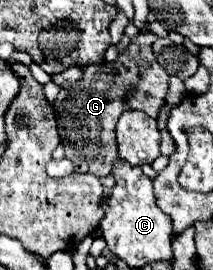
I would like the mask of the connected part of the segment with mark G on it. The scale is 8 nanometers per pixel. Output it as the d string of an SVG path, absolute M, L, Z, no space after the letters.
M145 25L137 37L131 39L129 47L119 53L115 63L89 65L83 69L81 83L75 83L69 89L61 89L53 111L57 117L57 131L63 145L89 143L99 149L65 149L65 157L73 163L77 173L91 173L95 177L111 175L113 161L117 161L117 143L115 143L115 125L123 111L139 109L149 117L157 117L165 105L165 95L169 89L169 73L157 63L151 43L157 37Z

